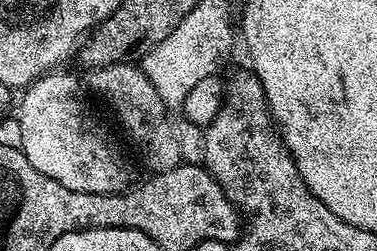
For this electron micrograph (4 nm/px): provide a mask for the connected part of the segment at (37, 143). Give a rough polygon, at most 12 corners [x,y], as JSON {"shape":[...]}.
{"shape":[[43,74],[16,102],[21,149],[64,188],[120,194],[126,166],[83,83]]}

